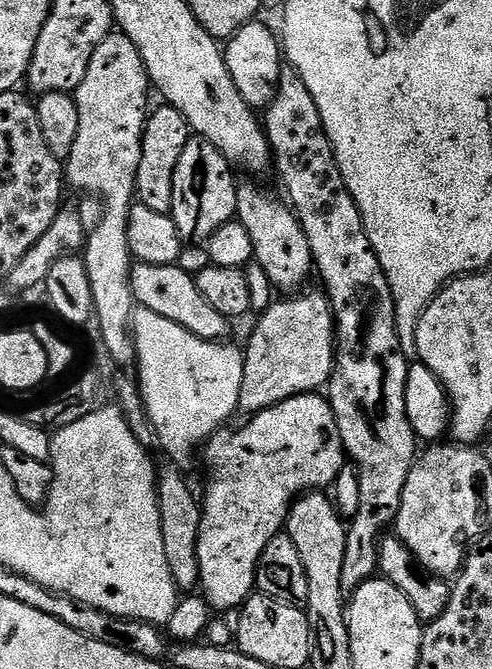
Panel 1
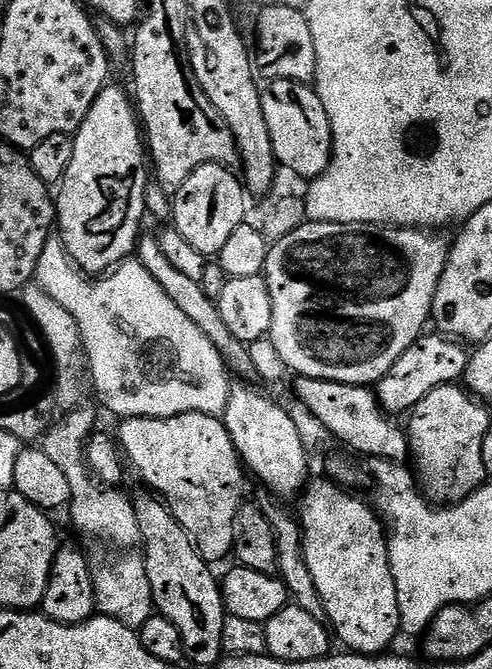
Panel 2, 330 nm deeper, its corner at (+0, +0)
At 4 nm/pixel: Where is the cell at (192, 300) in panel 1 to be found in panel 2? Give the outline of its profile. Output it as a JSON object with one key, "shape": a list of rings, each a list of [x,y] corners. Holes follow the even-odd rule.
{"shape":[[[299,377],[295,381],[299,399],[326,426],[329,437],[341,440],[348,448],[361,452],[364,458],[379,458],[404,462],[409,459],[408,433],[395,424],[393,417],[384,411],[371,387],[363,384],[343,384],[318,378]]]}

